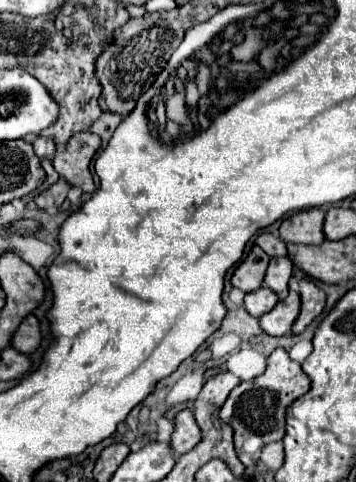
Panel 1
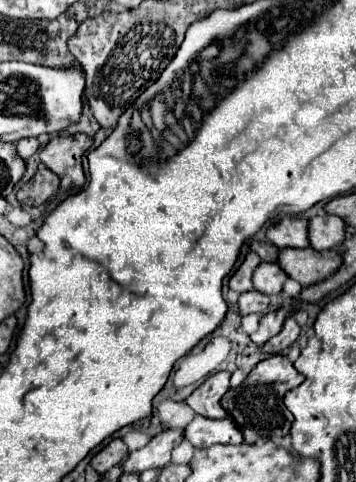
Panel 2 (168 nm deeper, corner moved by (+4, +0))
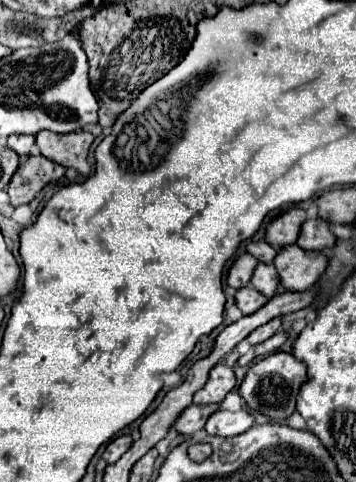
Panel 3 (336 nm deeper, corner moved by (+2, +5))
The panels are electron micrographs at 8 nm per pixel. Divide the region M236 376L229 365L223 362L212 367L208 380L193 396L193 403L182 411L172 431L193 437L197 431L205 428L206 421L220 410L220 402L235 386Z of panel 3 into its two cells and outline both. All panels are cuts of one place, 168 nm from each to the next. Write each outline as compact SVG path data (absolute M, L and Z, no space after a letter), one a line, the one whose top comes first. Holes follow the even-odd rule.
M223 362L212 367L208 380L193 396L195 405L220 404L235 386L236 376L229 365Z
M193 402L185 411L182 411L180 417L171 426L171 430L188 438L193 437L197 431L205 428L206 421L213 413L219 411L220 407L220 404L195 405Z

